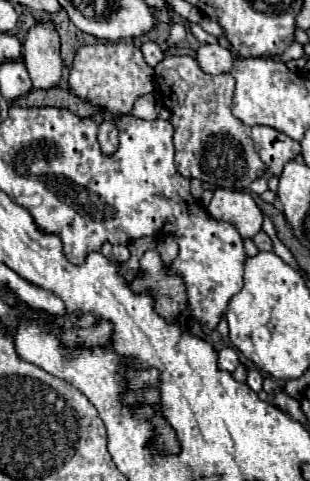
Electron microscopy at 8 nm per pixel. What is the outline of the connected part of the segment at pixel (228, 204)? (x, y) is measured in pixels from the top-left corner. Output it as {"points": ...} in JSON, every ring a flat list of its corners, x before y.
{"points":[[216,188,208,204,208,214,236,226,242,238,252,238,262,230,264,214,248,192]]}

